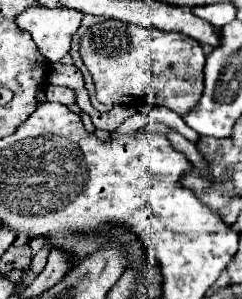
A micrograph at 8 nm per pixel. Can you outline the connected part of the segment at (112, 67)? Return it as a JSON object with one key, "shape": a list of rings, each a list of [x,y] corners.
{"shape":[[[106,19],[86,31],[80,43],[84,65],[96,81],[96,97],[108,105],[164,105],[178,115],[188,115],[202,97],[204,53],[198,41],[184,33],[142,29],[116,19]]]}

